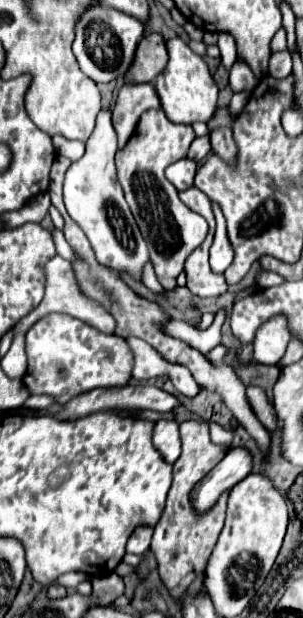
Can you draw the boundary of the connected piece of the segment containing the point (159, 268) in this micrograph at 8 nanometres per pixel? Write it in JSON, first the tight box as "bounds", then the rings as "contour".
{"bounds":[115,109,207,289],"contour":[[[149,109],[141,115],[133,137],[115,155],[117,179],[123,187],[125,199],[141,229],[141,235],[149,245],[155,275],[165,289],[175,289],[175,279],[183,271],[185,259],[203,243],[207,235],[207,221],[181,203],[177,189],[165,177],[165,169],[171,163],[187,157],[193,139],[195,133],[189,125],[173,125],[165,117],[163,109]]]}

